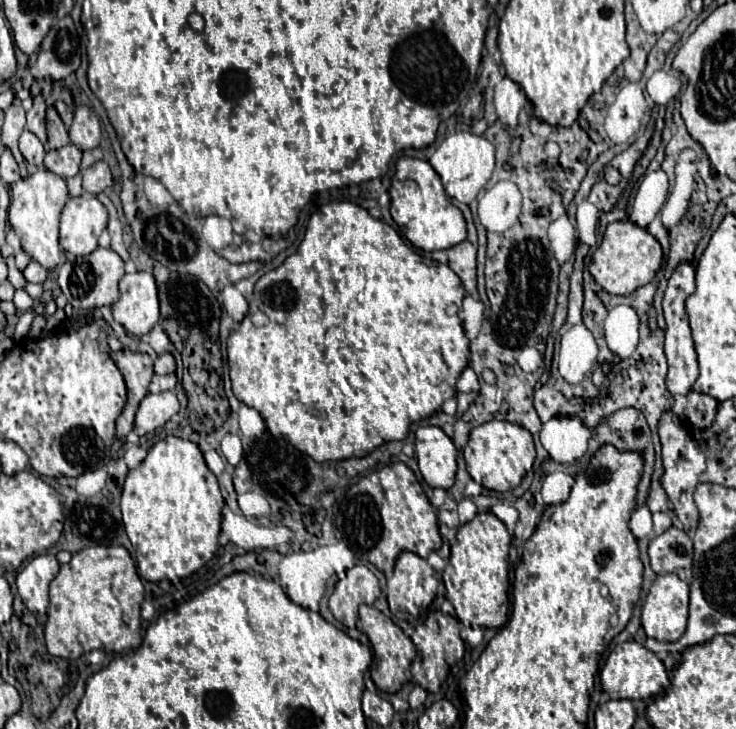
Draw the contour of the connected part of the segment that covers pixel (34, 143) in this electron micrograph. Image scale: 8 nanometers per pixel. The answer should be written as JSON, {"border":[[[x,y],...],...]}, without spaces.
{"border":[[[23,131],[19,137],[19,151],[23,153],[25,161],[31,165],[41,165],[43,157],[45,157],[45,147],[43,143],[31,133],[31,131]]]}

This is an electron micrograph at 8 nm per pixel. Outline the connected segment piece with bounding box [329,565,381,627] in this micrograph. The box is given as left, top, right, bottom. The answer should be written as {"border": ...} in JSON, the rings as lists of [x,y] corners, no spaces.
{"border":[[[355,565],[347,571],[343,587],[331,593],[329,609],[337,621],[345,627],[353,627],[357,623],[357,607],[361,603],[373,605],[379,593],[377,577],[365,565]]]}

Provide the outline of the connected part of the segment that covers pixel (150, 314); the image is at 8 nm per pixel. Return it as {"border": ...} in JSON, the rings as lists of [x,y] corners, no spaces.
{"border":[[[135,271],[123,275],[119,293],[119,301],[111,307],[115,321],[135,337],[145,335],[159,321],[159,299],[153,273]]]}

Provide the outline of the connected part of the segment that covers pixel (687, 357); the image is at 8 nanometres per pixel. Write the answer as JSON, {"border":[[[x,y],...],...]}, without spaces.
{"border":[[[683,261],[677,265],[673,271],[665,295],[663,295],[663,315],[667,321],[665,329],[665,355],[669,363],[669,373],[667,373],[667,389],[671,395],[687,395],[687,391],[693,387],[699,369],[697,369],[697,355],[693,347],[693,337],[691,337],[691,327],[689,327],[689,315],[685,311],[685,299],[695,291],[695,269],[689,261]]]}

